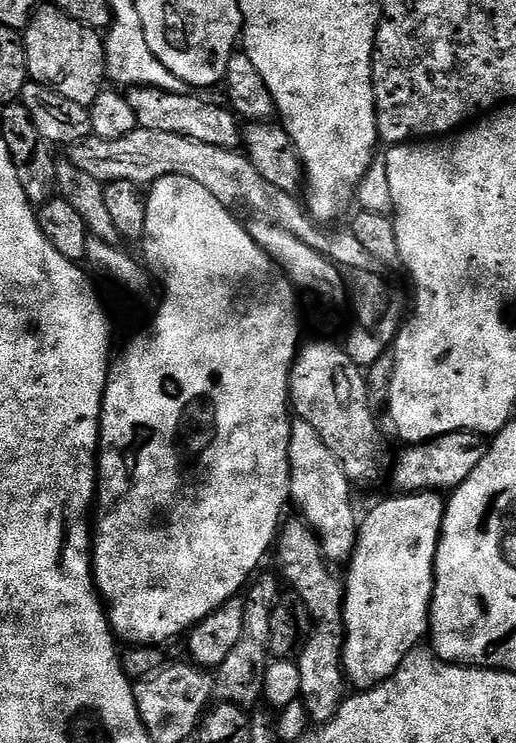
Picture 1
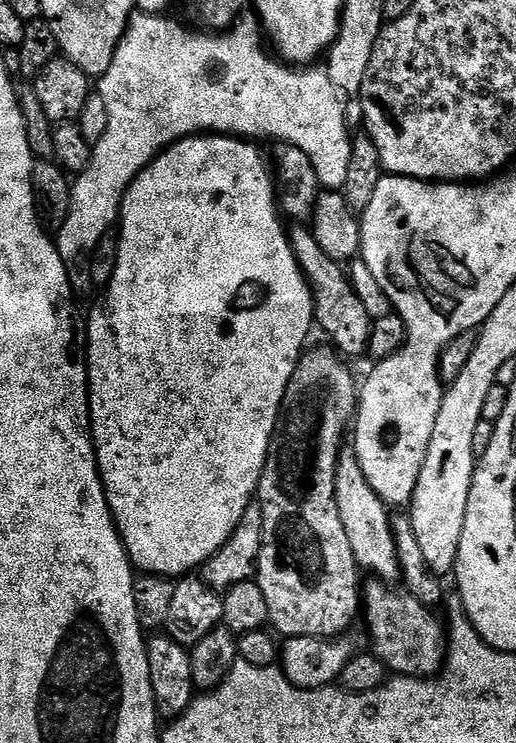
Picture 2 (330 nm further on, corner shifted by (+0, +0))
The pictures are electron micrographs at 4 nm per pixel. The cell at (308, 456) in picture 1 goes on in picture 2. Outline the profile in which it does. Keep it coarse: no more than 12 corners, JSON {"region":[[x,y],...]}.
{"region":[[362,588],[370,650],[395,675],[435,677],[446,632],[408,592]]}

